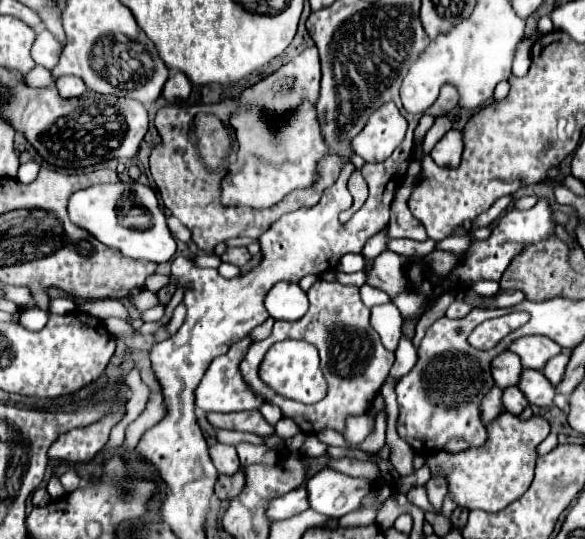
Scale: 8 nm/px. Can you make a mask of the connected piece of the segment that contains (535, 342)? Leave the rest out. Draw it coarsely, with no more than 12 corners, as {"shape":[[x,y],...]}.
{"shape":[[525,336],[509,350],[521,358],[523,368],[541,370],[561,352],[545,336]]}

